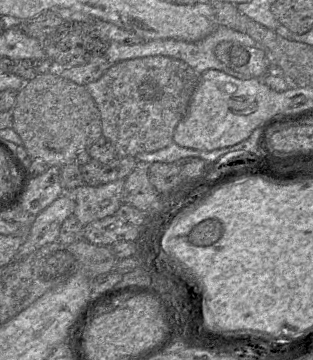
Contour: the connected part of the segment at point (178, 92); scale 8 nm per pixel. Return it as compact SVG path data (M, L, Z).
M146 56L112 64L98 80L85 85L100 111L102 135L112 143L117 157L135 157L169 146L200 75L182 60Z

